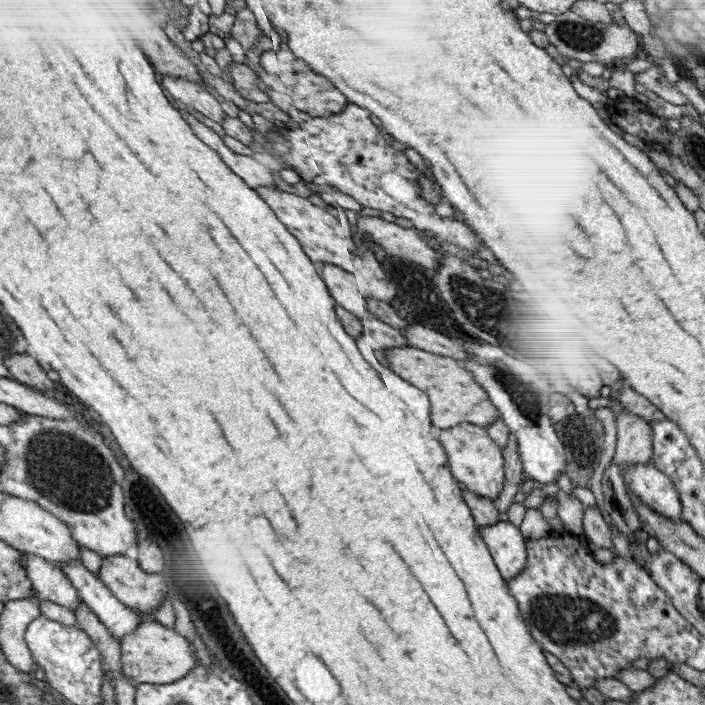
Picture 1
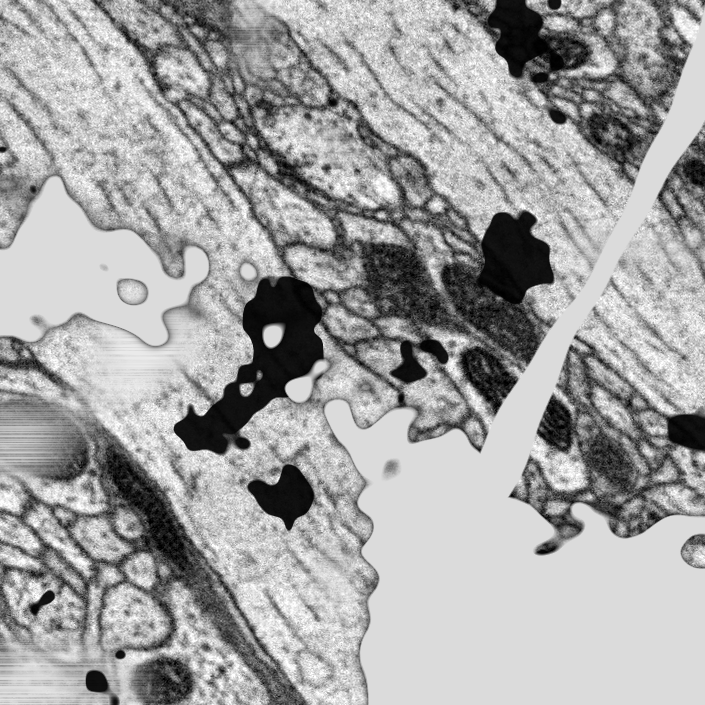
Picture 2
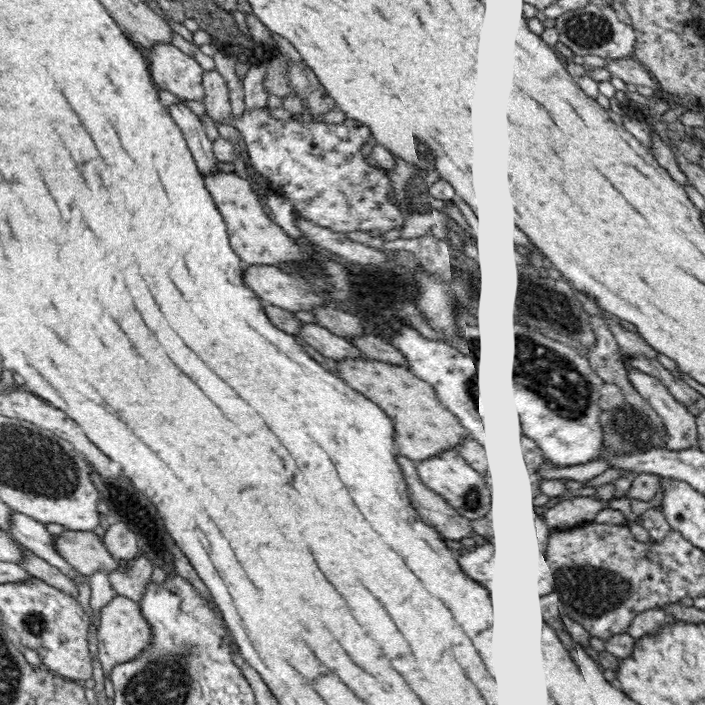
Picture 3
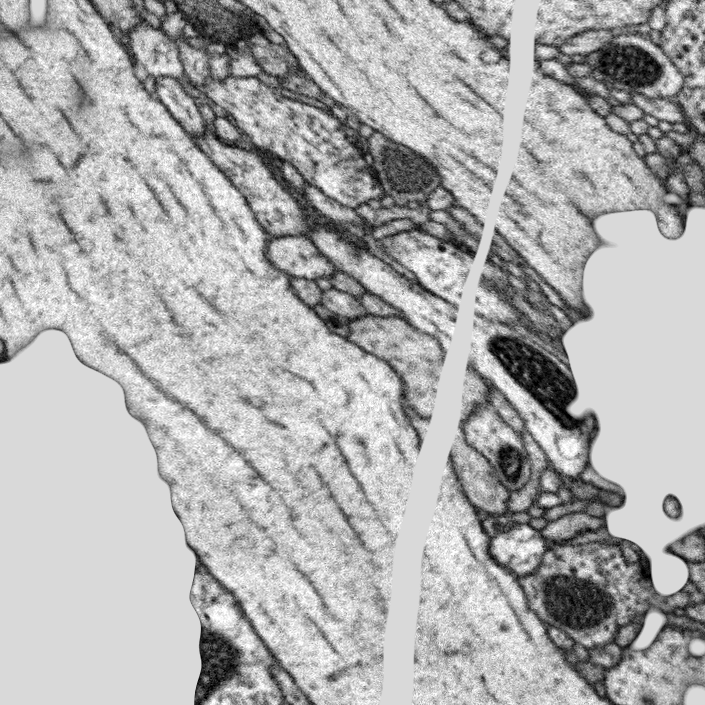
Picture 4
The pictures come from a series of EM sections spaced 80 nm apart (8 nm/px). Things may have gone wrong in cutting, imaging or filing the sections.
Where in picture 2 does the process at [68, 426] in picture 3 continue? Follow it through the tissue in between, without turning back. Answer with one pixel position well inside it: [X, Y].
[29, 381]

